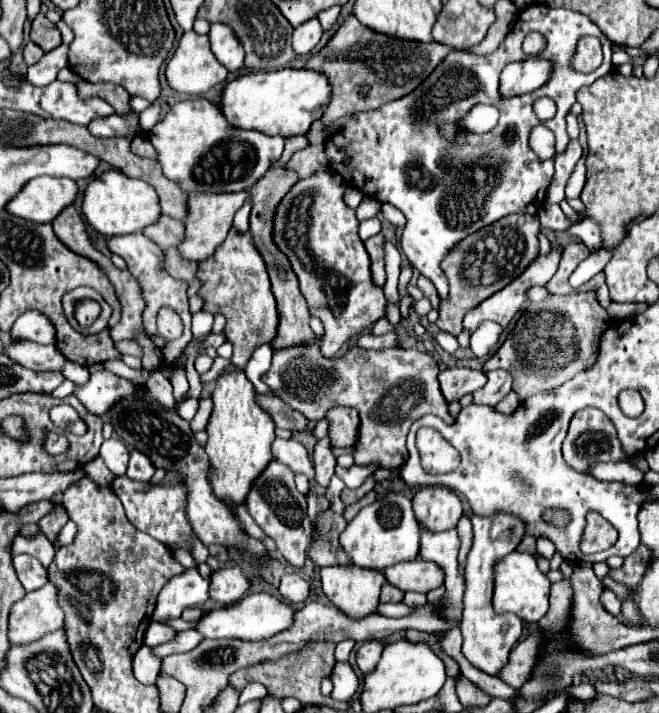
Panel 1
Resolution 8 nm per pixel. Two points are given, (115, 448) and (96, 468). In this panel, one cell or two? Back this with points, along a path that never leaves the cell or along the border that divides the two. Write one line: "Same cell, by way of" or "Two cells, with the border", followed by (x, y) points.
Two cells, with the border (99, 455), (104, 459), (106, 466), (110, 469), (110, 472), (112, 472), (112, 474), (114, 474), (115, 477)

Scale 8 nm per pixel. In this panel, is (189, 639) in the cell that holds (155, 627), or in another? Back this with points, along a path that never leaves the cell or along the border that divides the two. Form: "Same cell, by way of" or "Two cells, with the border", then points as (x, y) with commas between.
Two cells, with the border (151, 647), (158, 644), (163, 644), (164, 642), (169, 642), (177, 633)

